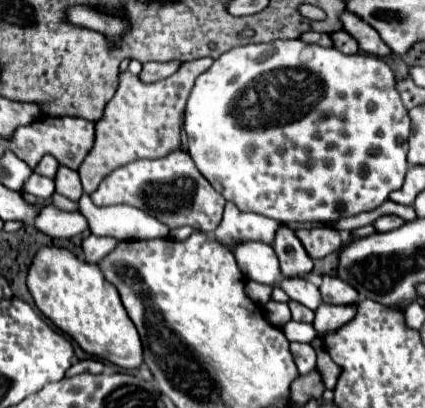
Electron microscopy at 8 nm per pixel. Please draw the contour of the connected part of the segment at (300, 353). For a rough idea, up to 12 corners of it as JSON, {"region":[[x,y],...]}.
{"region":[[290,343],[300,375],[316,367],[310,343]]}

